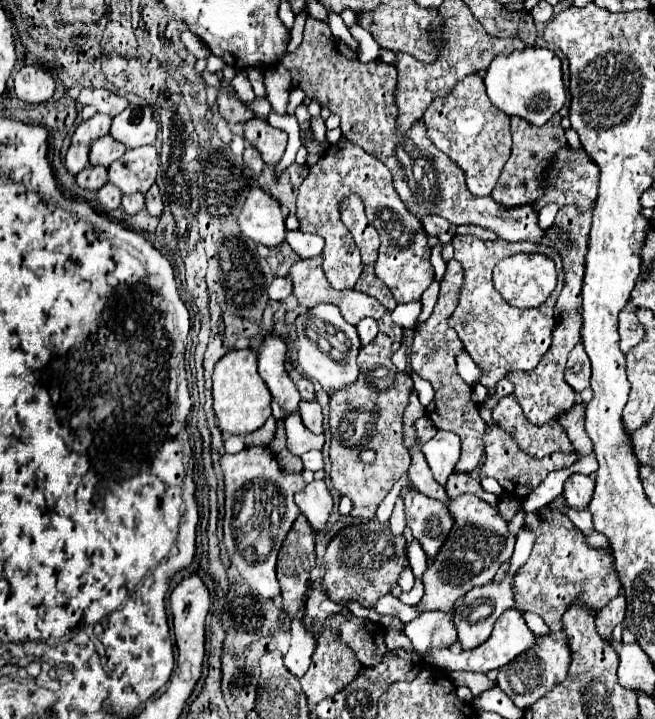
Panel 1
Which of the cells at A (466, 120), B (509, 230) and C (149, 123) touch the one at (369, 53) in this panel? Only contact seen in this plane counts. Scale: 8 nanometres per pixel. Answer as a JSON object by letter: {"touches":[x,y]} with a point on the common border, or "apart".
{"A":"apart","B":{"touches":[362,61]},"C":"apart"}

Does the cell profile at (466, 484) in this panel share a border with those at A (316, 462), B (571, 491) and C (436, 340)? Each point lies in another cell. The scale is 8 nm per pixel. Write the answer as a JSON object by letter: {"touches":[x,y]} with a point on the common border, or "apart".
{"A":"apart","B":"apart","C":{"touches":[463,472]}}

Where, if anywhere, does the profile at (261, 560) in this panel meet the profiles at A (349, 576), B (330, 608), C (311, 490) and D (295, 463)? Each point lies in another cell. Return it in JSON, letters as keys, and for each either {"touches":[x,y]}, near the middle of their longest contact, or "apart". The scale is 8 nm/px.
{"A":"apart","B":"apart","C":{"touches":[295,502]},"D":{"touches":[284,469]}}

